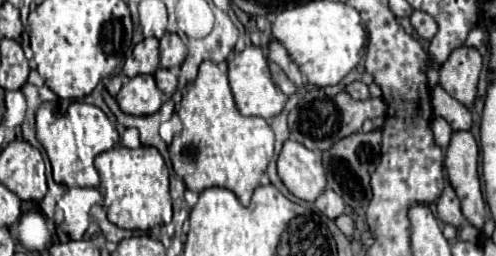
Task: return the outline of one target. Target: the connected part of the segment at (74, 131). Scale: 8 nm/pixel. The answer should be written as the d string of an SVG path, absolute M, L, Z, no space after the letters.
M59 99L43 103L37 109L35 117L37 139L51 163L55 183L65 187L99 187L99 175L93 165L93 159L99 153L113 149L119 141L119 133L111 125L107 115L95 105Z

